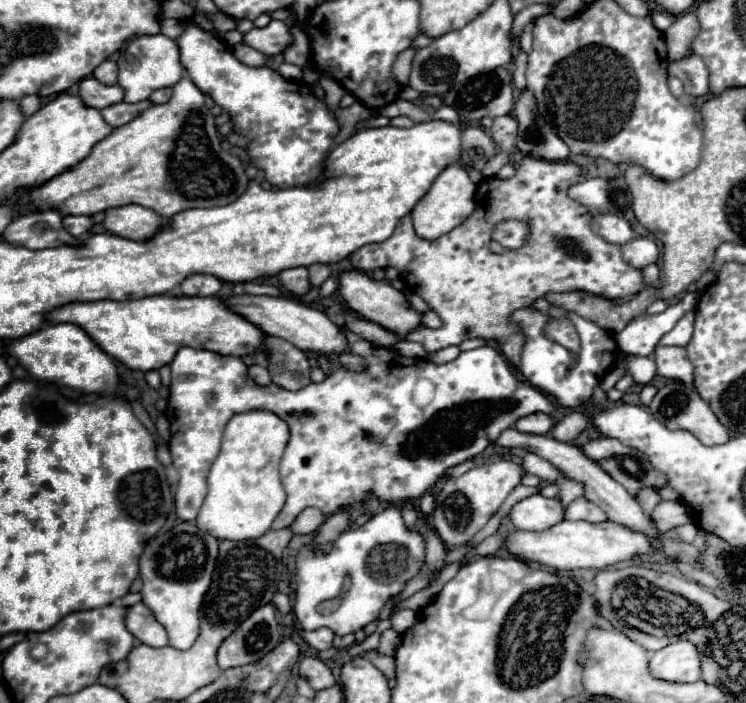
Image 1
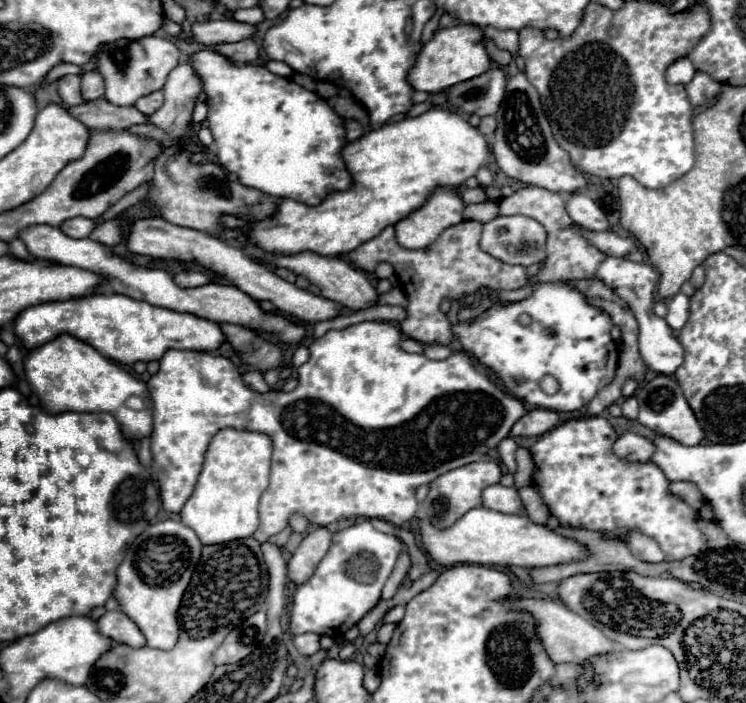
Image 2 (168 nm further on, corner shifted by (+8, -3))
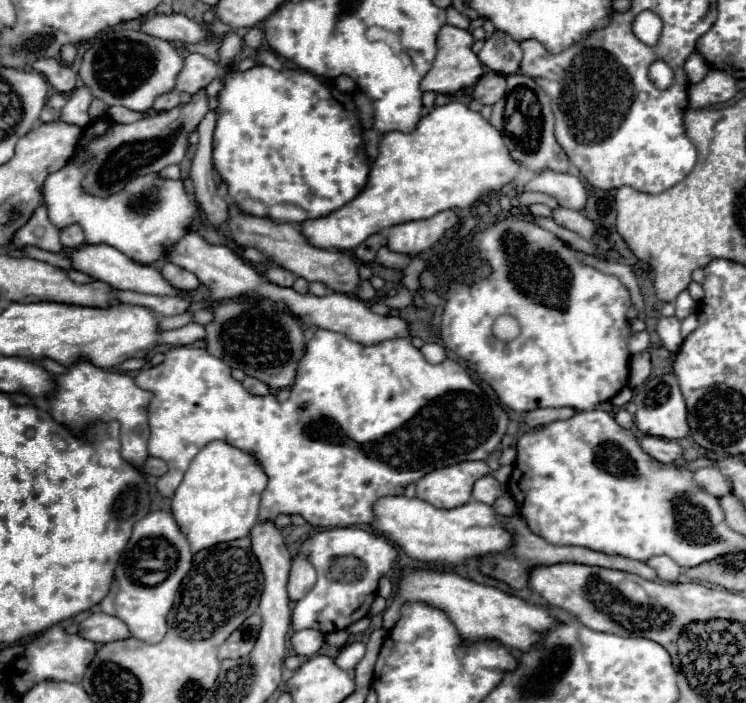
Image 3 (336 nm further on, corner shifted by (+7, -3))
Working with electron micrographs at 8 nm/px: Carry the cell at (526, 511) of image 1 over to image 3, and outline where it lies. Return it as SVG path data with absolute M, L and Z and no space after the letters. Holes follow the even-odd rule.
M492 475L480 477L472 487L472 497L480 503L486 503L486 505L492 505L502 495L504 495L504 491L500 489L500 483Z

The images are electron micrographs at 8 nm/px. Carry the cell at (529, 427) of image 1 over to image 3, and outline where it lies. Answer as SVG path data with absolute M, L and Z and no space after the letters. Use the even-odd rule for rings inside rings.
M562 407L562 409L534 409L530 413L524 415L528 427L538 427L538 425L548 425L552 421L558 421L558 419L568 419L576 413L576 409L568 409L568 407Z

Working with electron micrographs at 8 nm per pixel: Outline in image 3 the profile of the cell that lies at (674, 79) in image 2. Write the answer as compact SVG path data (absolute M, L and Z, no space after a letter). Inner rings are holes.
M694 51L694 53L688 57L684 69L686 69L686 75L688 75L690 83L700 83L700 81L706 77L706 73L710 71L708 63L704 61L704 57L700 57L698 51Z

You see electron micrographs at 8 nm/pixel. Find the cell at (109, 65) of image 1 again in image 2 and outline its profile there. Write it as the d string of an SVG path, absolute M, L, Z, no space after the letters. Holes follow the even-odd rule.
M95 71L83 73L83 77L81 77L81 89L83 89L85 101L101 97L103 95L103 77L99 77L99 73L95 73Z

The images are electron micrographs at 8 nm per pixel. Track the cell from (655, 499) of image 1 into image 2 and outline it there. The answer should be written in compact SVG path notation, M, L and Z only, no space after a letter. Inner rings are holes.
M603 417L569 419L563 425L549 431L531 447L531 455L535 461L533 487L541 493L543 501L549 505L551 515L555 515L563 527L595 529L615 539L623 539L625 531L637 529L653 537L663 549L663 553L667 553L673 559L685 559L689 555L699 553L703 545L703 535L697 529L697 513L689 509L679 497L667 491L669 481L665 479L659 467L655 467L653 463L625 463L617 459L611 453L611 445L615 439L617 439L615 429Z

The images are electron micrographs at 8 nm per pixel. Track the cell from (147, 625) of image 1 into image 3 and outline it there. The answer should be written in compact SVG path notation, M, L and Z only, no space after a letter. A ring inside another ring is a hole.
M92 613L78 625L78 635L94 643L110 643L130 637L130 631L118 617L106 613Z

